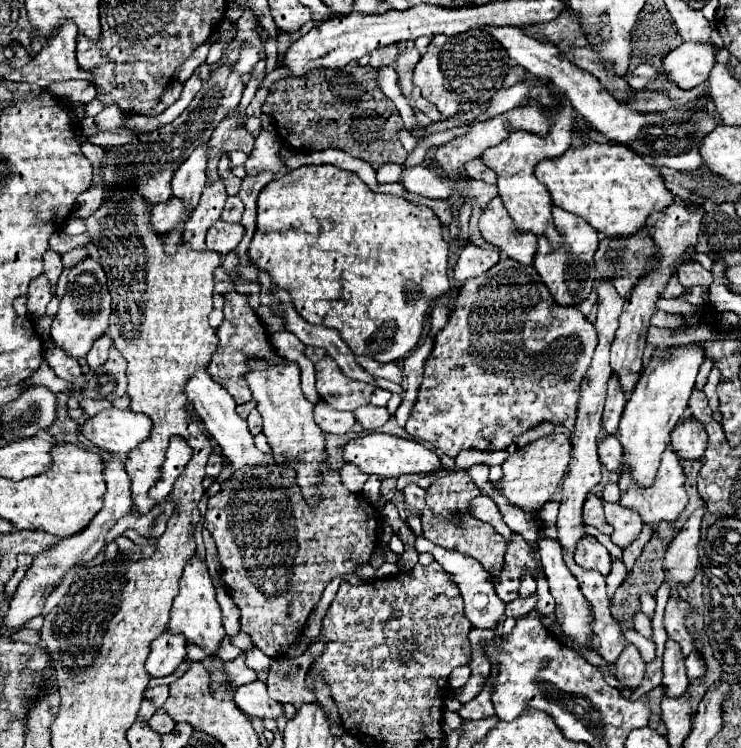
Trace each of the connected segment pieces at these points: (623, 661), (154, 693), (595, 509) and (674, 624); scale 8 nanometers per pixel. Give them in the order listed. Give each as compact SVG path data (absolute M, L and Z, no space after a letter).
M628 645L628 649L624 649L620 659L616 661L616 679L624 689L634 691L644 679L644 667L646 663L640 657L638 649L634 645Z
M157 685L152 688L147 688L144 693L144 697L150 697L150 699L154 699L154 705L156 705L156 707L162 707L168 695L169 695L168 685Z
M588 493L586 503L584 503L584 523L596 527L598 531L610 535L612 533L612 525L606 523L604 519L604 511L602 511L602 499L594 493Z
M670 597L668 599L666 615L664 615L664 627L666 627L666 633L674 641L680 643L684 657L694 649L692 637L688 635L688 629L686 629L688 613L690 613L690 605L688 605L686 599L680 599L680 597Z

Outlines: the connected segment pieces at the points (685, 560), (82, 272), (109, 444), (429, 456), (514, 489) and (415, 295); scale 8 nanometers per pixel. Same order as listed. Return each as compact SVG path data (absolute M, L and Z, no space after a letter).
M706 505L696 509L688 517L684 527L678 531L678 535L674 537L674 541L670 543L670 547L666 551L664 569L668 571L666 577L670 579L670 585L672 585L670 595L678 595L676 583L688 585L694 579L694 575L696 575L698 543L700 543L700 523L702 523L702 515L704 513L706 513Z
M88 255L86 259L82 259L78 265L74 265L70 269L68 289L60 301L60 311L52 323L52 341L76 359L86 357L94 339L108 331L110 313L112 313L112 309L110 309L106 273L100 267L100 263Z
M116 407L102 411L82 425L82 433L100 449L108 453L128 455L144 439L150 437L150 417L134 411L120 411Z
M378 431L348 441L342 447L342 453L344 453L344 461L354 463L366 475L378 475L380 479L398 477L402 473L428 473L428 471L442 469L438 455L434 451L426 449L424 445L420 445L418 441L394 437L394 435L384 435Z
M552 433L538 441L528 443L526 447L514 451L502 465L504 477L502 483L496 485L508 499L508 503L518 505L524 511L540 511L546 501L556 493L556 487L566 477L568 465L572 461L572 443L566 433Z
M304 165L298 167L274 181L270 181L258 195L258 225L256 225L256 233L252 237L248 255L250 259L266 269L274 281L274 285L286 289L292 297L292 303L296 307L296 311L314 325L324 325L324 327L332 327L336 331L340 331L340 337L346 341L346 345L354 351L354 355L370 355L376 361L388 363L388 361L396 361L404 355L408 355L414 345L420 341L422 337L422 327L424 327L424 317L428 313L430 301L442 293L446 293L450 289L450 279L448 279L448 243L444 241L442 235L442 223L440 219L432 213L432 209L418 205L414 201L408 201L404 197L398 195L390 195L390 193L374 193L356 173L338 169L334 165Z

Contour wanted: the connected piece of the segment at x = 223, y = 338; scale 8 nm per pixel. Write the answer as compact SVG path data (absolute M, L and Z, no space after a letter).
M230 291L224 297L226 297L224 323L216 329L216 335L220 339L220 349L216 349L216 353L212 355L212 361L206 371L212 375L212 379L216 383L220 383L234 397L236 403L246 403L252 399L250 389L244 381L244 361L248 359L248 353L260 353L260 357L278 357L278 355L272 349L272 343L268 339L264 325L260 323L258 315L254 313L254 309L248 303L250 297L244 293L238 293L238 291Z

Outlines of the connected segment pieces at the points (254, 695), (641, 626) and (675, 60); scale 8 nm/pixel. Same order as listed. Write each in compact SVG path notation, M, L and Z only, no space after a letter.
M262 681L248 683L244 687L238 687L238 693L234 695L236 705L246 713L246 715L256 715L262 719L280 719L284 717L282 705L274 699L270 699L268 689Z
M642 611L634 617L634 629L644 635L646 639L652 639L652 619L646 617Z
M686 41L664 57L664 73L680 87L692 89L708 79L716 63L718 47L712 43Z

